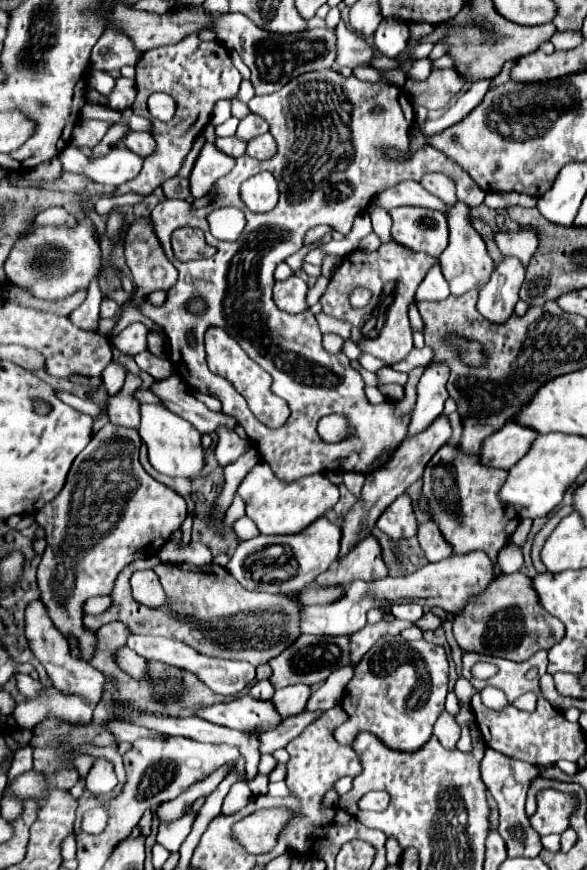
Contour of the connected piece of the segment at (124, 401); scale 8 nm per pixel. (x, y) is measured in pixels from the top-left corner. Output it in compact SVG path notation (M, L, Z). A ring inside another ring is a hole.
M127 375L125 387L107 399L105 415L111 419L111 423L135 429L139 427L139 403L133 399L133 393L139 389L139 385L141 379L137 375Z

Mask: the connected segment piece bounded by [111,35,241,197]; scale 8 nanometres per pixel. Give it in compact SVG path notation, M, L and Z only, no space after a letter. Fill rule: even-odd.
M189 35L177 45L167 45L167 47L159 47L153 51L145 51L135 69L137 69L137 77L135 77L137 99L133 103L133 113L151 121L153 127L149 129L149 133L157 141L157 151L153 157L145 159L145 167L143 167L141 175L133 183L125 183L125 185L117 187L111 193L111 197L125 195L125 193L147 195L155 187L159 187L165 179L175 177L175 173L179 171L193 141L201 135L201 131L209 123L213 105L219 99L235 97L239 91L239 83L241 83L241 75L233 67L231 57L229 57L227 49L223 47L223 43L219 43L219 41L205 43L197 35ZM155 91L163 91L163 93L171 95L177 103L177 111L175 111L173 119L167 123L151 117L151 113L147 109L147 97Z

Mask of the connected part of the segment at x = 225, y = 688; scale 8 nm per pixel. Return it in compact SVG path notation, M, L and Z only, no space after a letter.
M129 635L127 645L135 653L143 655L149 661L161 661L161 663L167 663L171 667L179 667L179 669L185 669L185 671L197 675L209 689L213 689L219 695L235 695L255 677L255 667L245 663L245 661L221 661L221 659L213 659L213 657L197 653L195 649L191 649L189 645L185 645L185 643L177 641L177 639L149 637L149 635L147 637L145 635Z

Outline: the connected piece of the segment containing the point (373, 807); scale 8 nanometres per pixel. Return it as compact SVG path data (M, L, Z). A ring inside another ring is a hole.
M369 791L359 801L359 809L363 809L363 811L385 811L387 805L389 805L387 791Z

